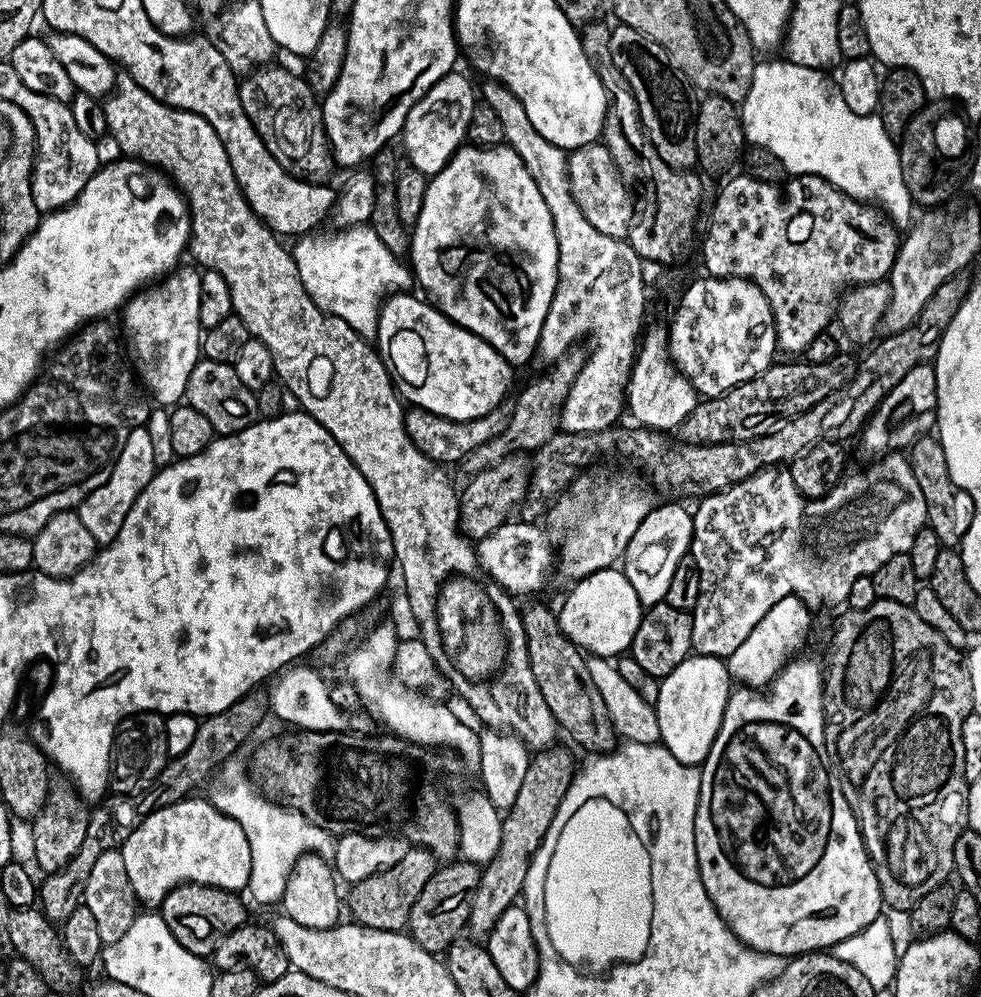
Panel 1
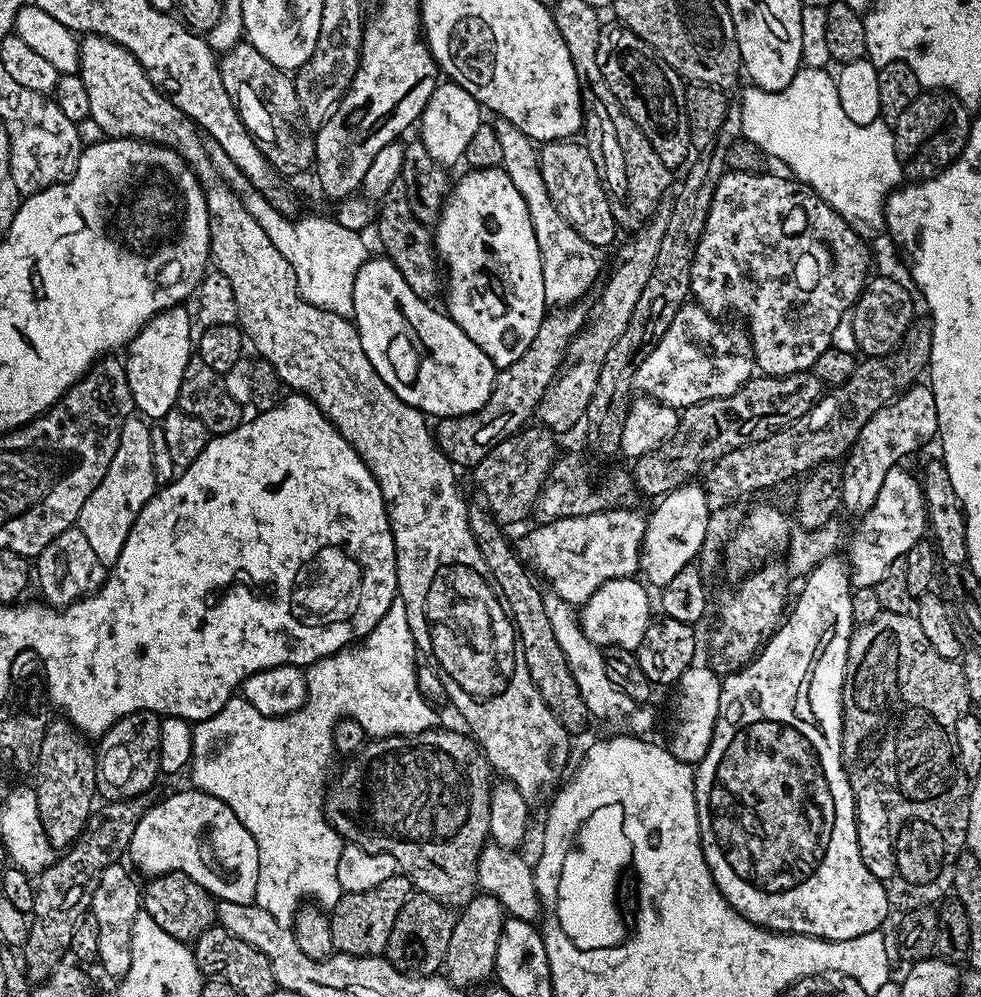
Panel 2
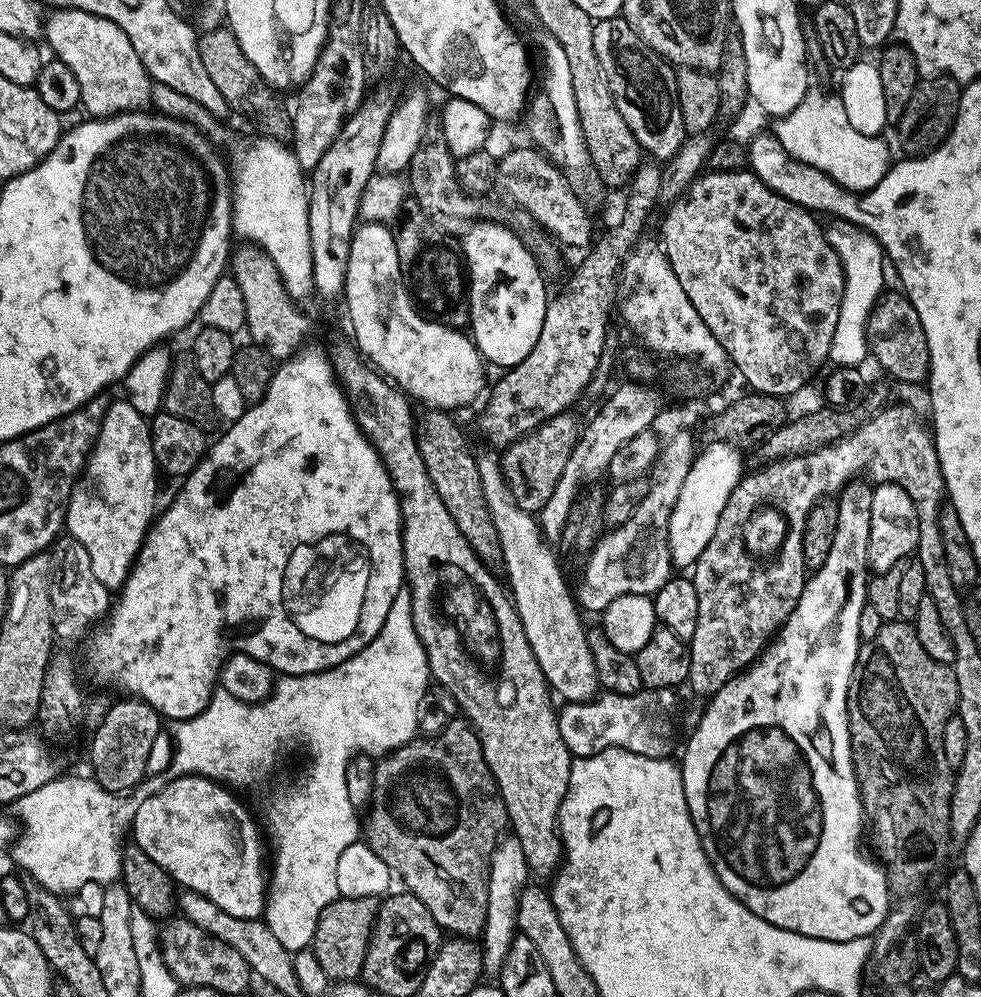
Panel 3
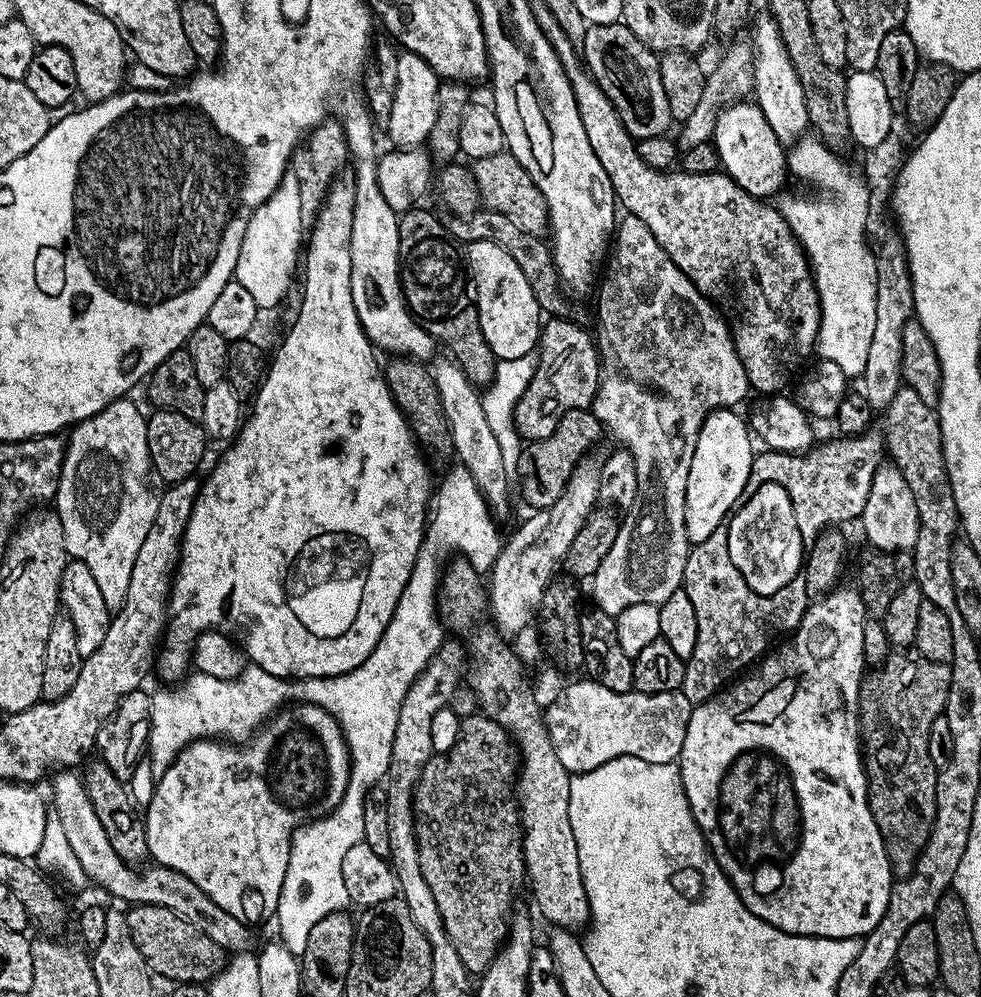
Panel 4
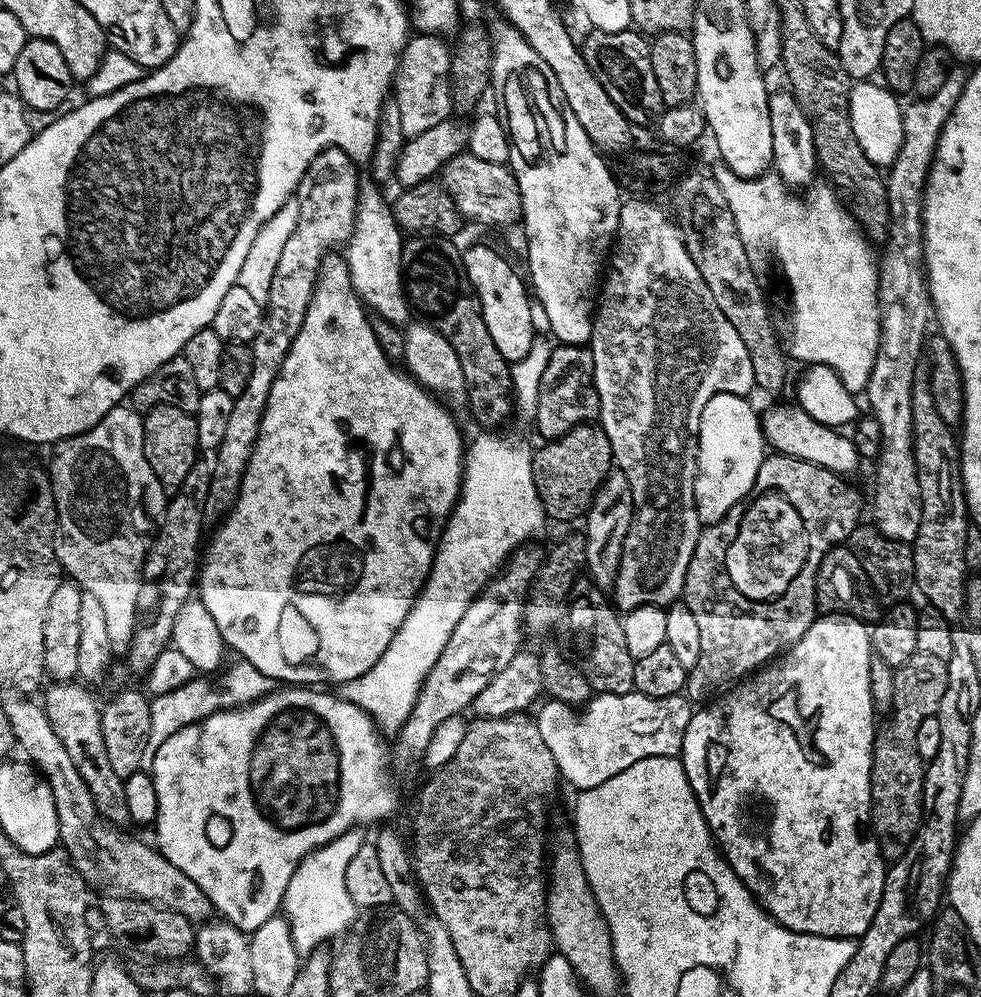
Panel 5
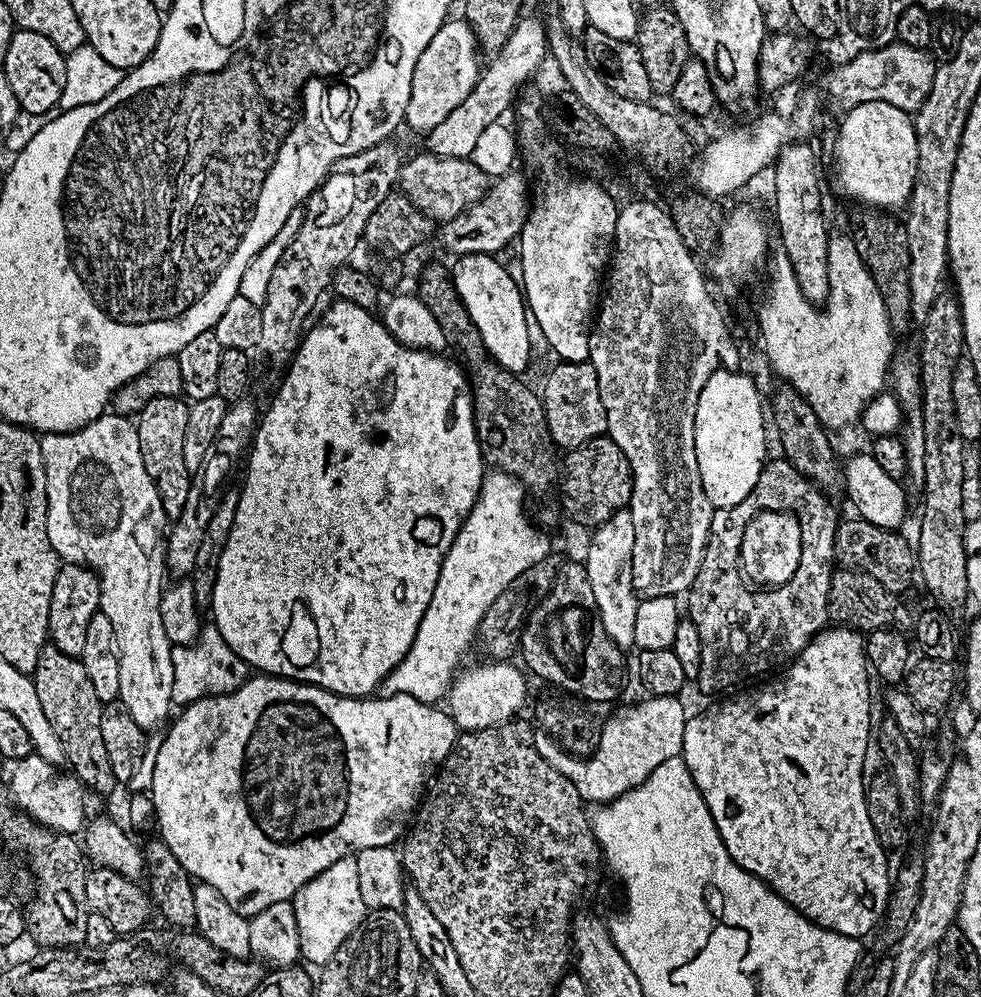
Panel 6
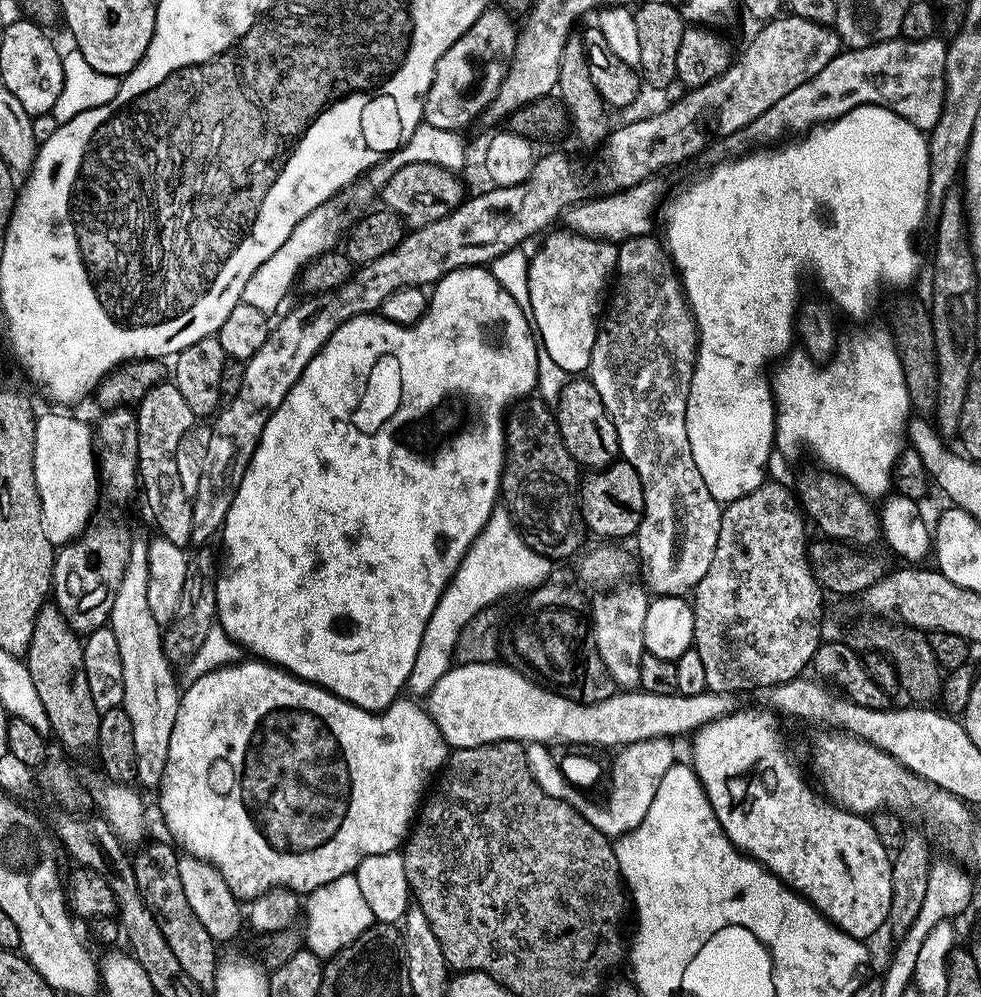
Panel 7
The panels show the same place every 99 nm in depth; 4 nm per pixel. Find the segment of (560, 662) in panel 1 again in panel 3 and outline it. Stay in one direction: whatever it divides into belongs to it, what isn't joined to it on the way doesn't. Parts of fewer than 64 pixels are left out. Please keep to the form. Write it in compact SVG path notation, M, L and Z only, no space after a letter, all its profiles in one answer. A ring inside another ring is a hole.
M428 408L421 416L419 413L415 417L418 450L422 454L422 462L426 462L430 482L434 482L434 490L438 490L438 498L442 498L446 510L450 510L450 518L454 518L458 530L462 530L462 538L466 538L468 545L476 551L478 559L492 566L501 559L498 531L483 497L476 456L468 449L468 440L452 416L455 415L451 411L438 408Z

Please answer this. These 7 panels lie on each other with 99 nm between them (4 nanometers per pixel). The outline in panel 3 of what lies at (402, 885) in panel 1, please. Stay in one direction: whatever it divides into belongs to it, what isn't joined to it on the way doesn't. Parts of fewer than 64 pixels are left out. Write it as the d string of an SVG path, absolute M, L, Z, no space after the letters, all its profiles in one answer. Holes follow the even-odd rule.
M340 896L330 901L326 910L322 910L310 949L317 956L329 981L356 980L363 973L368 943L372 937L372 927L376 925L376 915L379 909L380 900L377 897L346 898Z

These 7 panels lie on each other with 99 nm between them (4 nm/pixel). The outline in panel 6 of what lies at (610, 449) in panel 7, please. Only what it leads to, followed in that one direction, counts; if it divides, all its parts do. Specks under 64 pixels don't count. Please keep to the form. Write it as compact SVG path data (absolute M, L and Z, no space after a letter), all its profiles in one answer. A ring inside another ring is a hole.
M556 362L542 387L544 413L552 442L560 450L580 448L586 442L605 435L608 430L606 410L598 386L598 374L590 362Z

